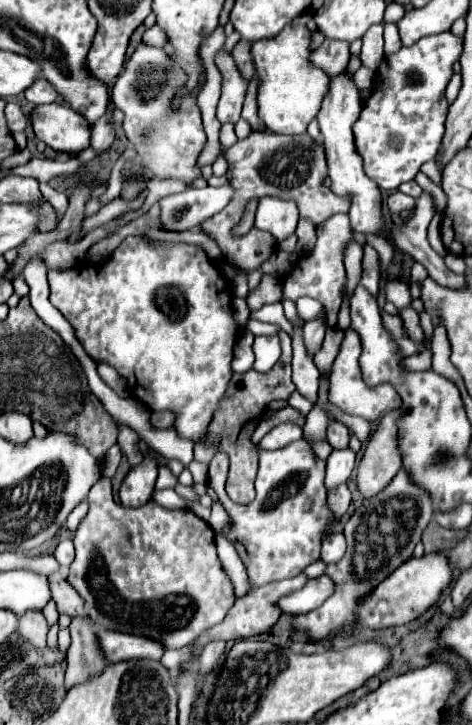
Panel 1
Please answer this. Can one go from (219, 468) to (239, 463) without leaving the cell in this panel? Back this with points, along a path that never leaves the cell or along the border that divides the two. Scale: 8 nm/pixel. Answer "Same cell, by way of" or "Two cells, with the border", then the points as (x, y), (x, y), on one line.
Two cells, with the border (209, 464), (211, 458), (214, 458), (214, 455), (217, 455), (219, 451), (228, 455), (230, 471), (226, 483), (226, 491), (232, 501), (242, 504)

